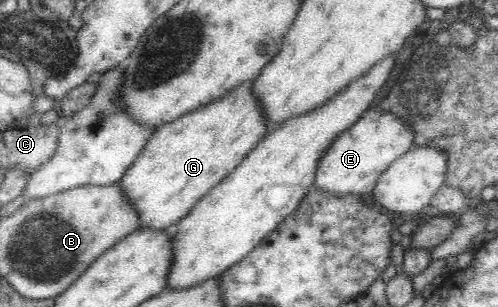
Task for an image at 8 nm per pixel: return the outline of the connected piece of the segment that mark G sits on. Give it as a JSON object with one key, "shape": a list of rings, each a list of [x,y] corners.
{"shape":[[[253,81],[227,93],[223,99],[197,111],[191,111],[181,119],[175,119],[175,122],[163,125],[153,132],[135,162],[127,167],[118,181],[123,200],[131,204],[138,215],[140,231],[171,230],[179,220],[189,215],[191,208],[203,195],[226,178],[259,144],[268,131],[268,121],[254,97],[251,83]]]}

